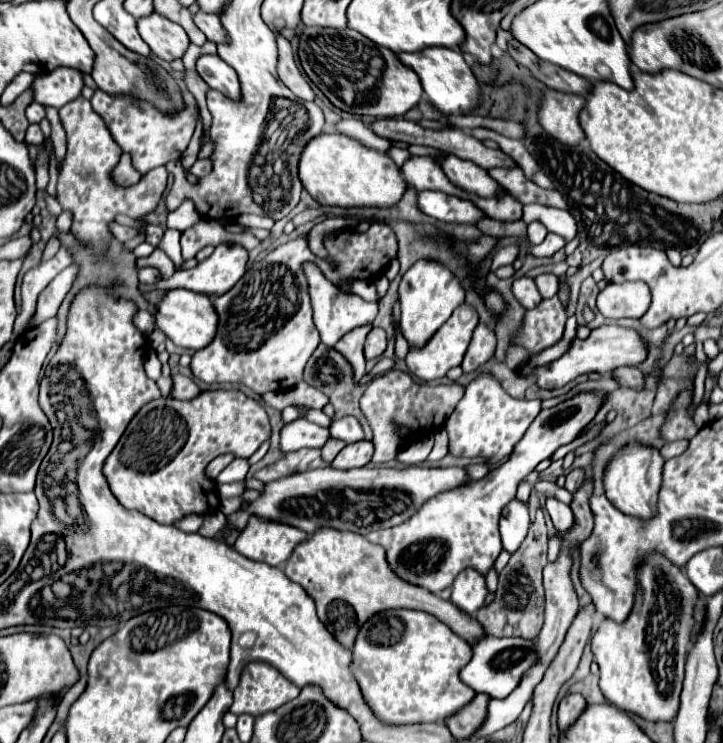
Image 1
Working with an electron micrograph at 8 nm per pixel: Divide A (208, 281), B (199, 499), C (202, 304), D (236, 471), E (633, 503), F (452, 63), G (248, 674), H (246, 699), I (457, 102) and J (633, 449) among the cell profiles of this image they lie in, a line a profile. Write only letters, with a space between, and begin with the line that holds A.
A
B
C
D
E J
F I
G H

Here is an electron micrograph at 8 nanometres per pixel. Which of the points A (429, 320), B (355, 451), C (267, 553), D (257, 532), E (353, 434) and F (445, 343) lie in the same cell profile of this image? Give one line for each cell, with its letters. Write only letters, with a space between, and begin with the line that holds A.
A
B
C D
E
F

